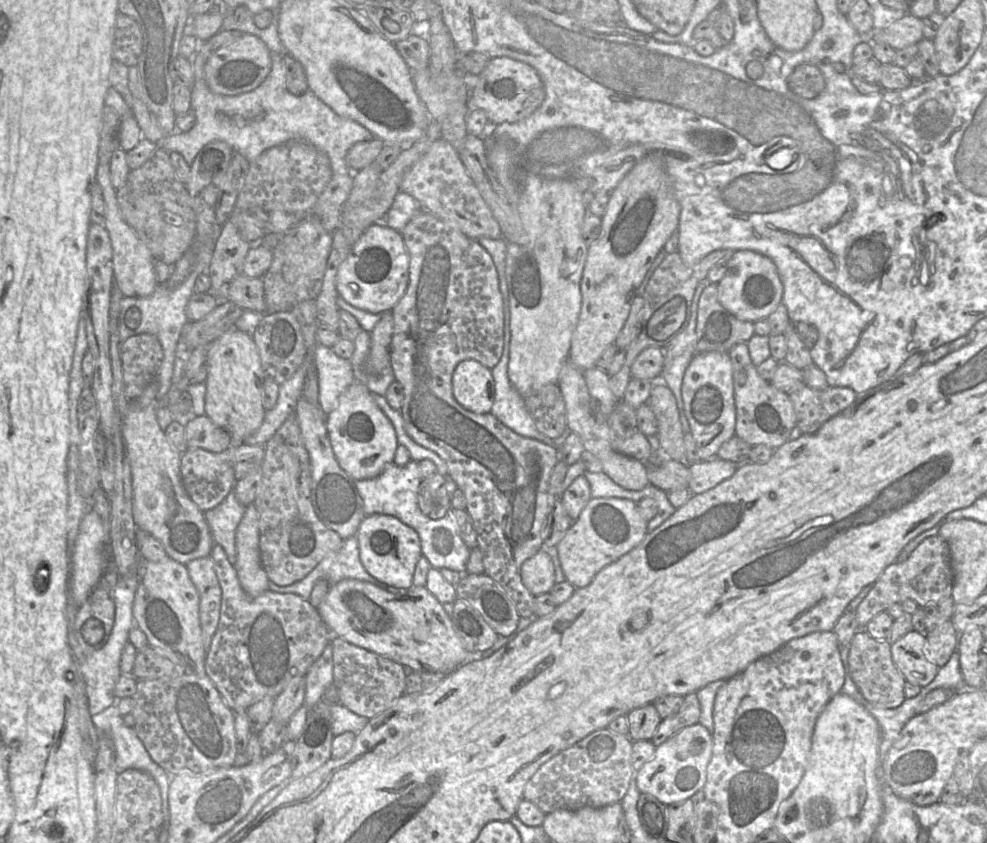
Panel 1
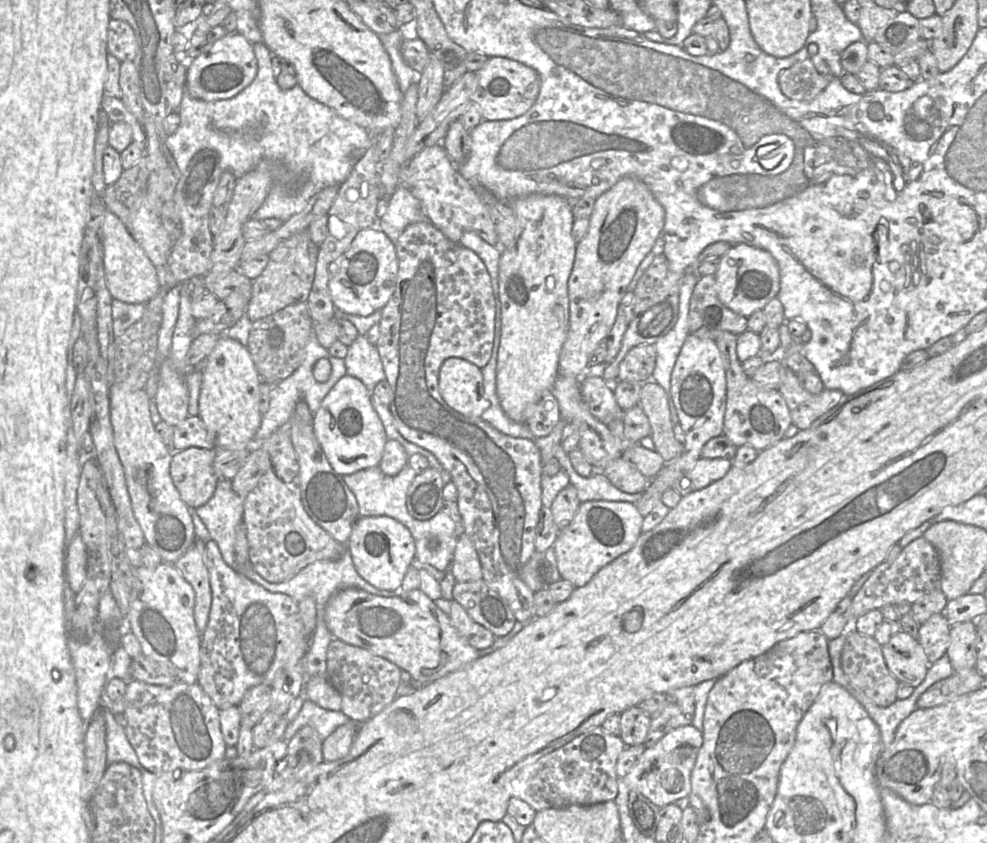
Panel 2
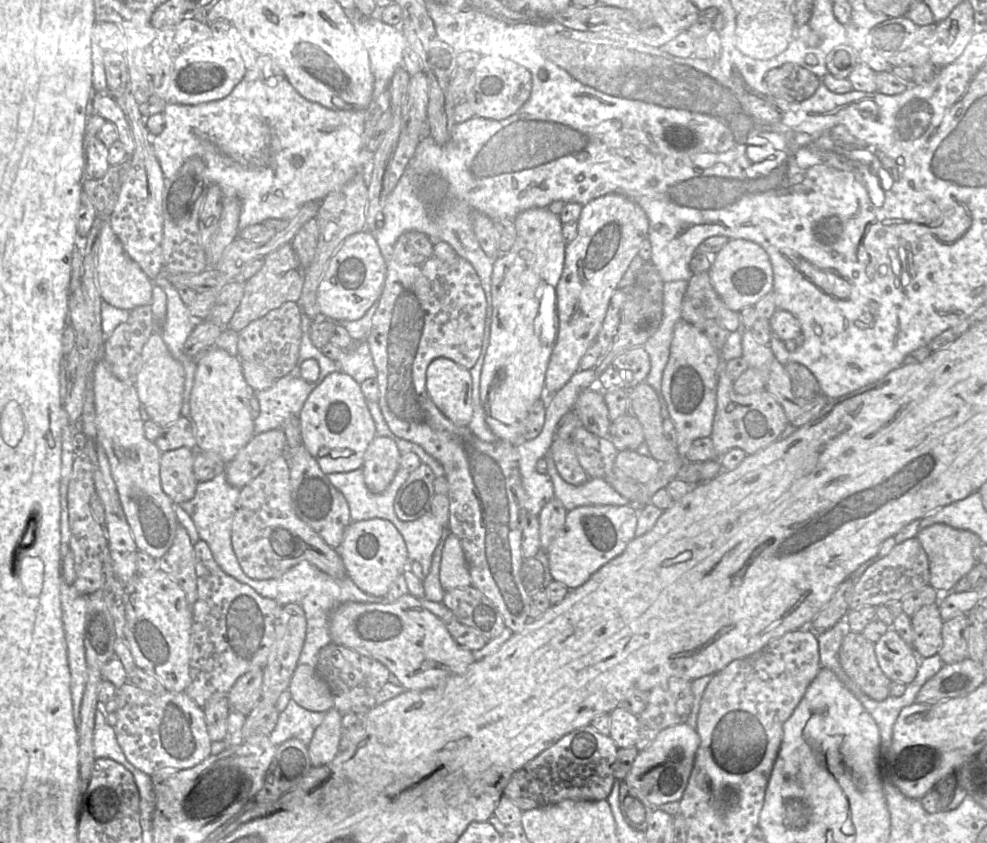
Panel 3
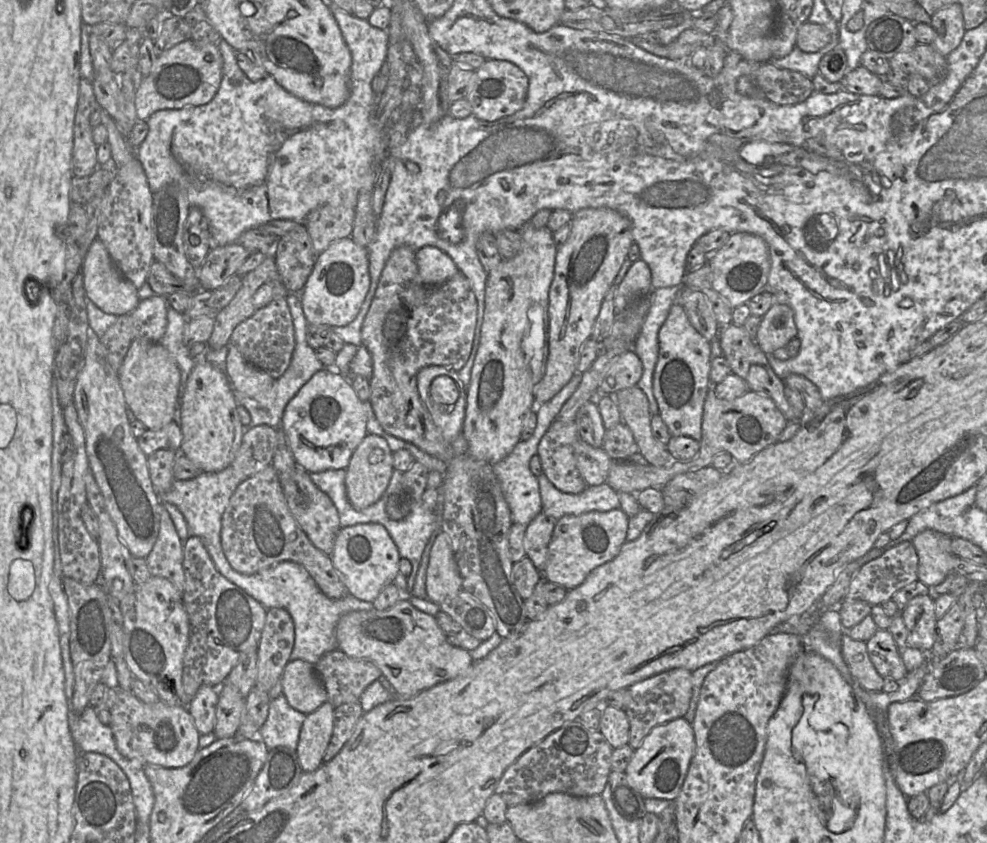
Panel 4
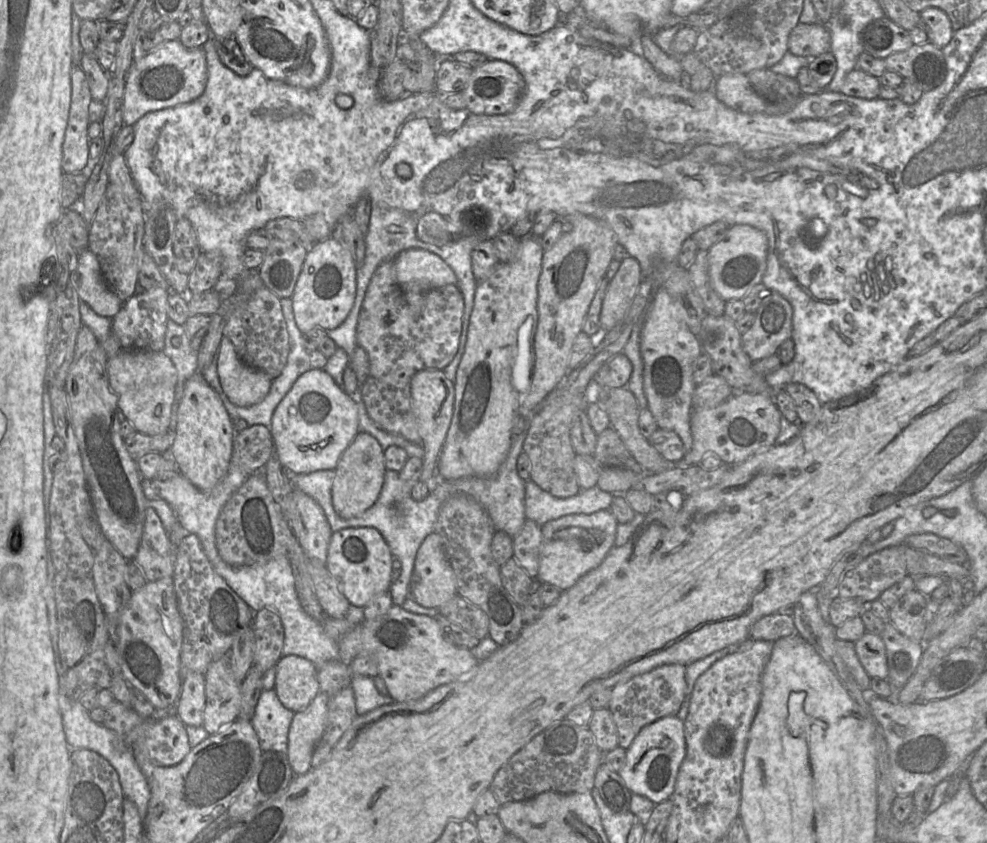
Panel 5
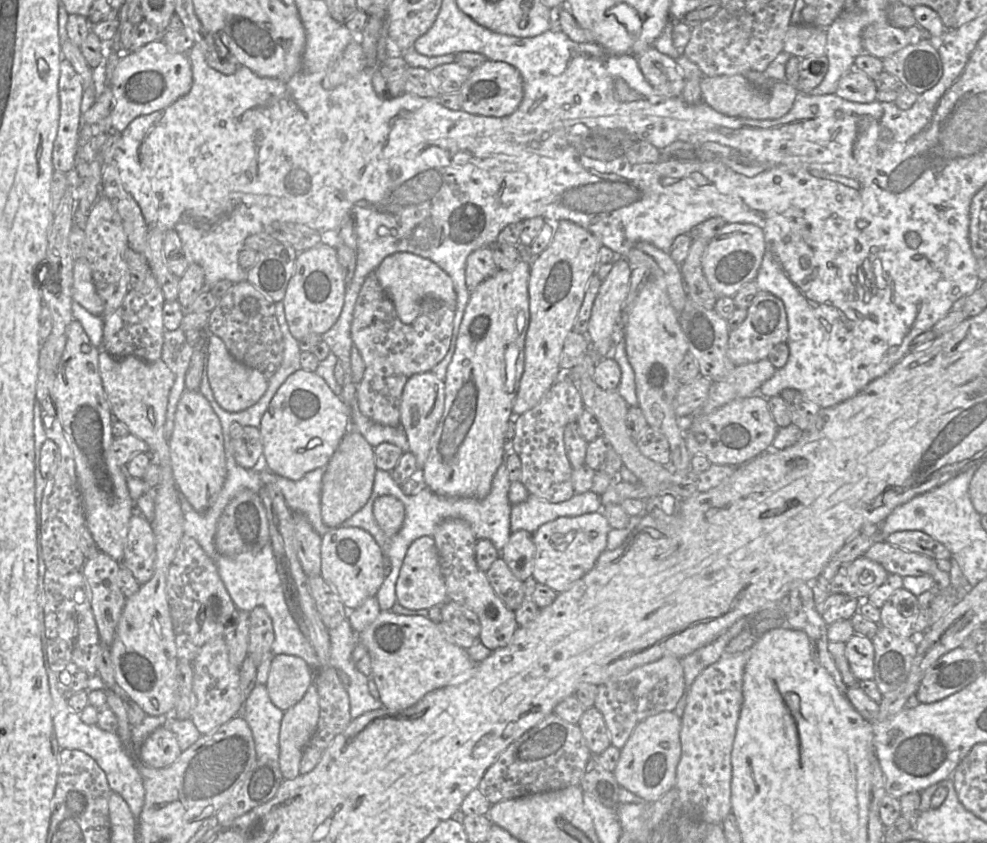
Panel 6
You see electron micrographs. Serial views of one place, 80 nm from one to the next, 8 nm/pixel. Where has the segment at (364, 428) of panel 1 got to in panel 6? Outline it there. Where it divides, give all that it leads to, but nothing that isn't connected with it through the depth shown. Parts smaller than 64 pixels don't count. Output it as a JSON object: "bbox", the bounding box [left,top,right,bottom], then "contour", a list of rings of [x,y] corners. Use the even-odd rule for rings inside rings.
{"bbox":[258,370,350,481],"contour":[[[299,370],[280,386],[258,428],[265,468],[295,481],[328,465],[342,439],[350,431],[350,408],[315,372]]]}

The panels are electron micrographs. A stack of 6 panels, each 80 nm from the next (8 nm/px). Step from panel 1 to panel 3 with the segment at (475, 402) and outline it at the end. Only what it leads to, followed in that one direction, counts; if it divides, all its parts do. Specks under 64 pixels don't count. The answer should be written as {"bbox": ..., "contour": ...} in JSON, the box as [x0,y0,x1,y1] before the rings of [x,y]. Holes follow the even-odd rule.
{"bbox":[426,358,473,426],"contour":[[[439,358],[427,368],[426,387],[428,394],[451,422],[467,426],[473,417],[473,383],[470,371],[452,360]]]}

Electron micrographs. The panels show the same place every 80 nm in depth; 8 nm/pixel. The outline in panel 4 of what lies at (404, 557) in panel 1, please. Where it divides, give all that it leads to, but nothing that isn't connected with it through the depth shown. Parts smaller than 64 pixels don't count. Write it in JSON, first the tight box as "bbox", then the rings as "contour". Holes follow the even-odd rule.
{"bbox":[330,523,401,602],"contour":[[[377,523],[343,527],[335,539],[330,556],[343,579],[347,594],[366,602],[372,602],[399,573],[401,557],[397,546],[385,527]]]}

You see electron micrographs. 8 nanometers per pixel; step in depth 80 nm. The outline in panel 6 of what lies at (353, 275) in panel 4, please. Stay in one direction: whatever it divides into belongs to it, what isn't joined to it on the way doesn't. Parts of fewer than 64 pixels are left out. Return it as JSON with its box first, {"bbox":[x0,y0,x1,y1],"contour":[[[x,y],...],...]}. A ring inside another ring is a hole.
{"bbox":[283,242,346,341],"contour":[[[322,242],[300,252],[295,271],[283,298],[285,317],[292,336],[298,341],[310,334],[322,335],[338,320],[344,305],[346,283],[344,270],[338,261],[337,249]]]}

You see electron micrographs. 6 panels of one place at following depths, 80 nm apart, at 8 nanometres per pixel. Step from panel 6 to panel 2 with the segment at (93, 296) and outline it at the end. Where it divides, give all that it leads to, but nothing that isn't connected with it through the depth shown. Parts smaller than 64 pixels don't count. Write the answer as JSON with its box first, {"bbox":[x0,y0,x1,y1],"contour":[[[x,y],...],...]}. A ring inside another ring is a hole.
{"bbox":[99,211,159,304],"contour":[[[110,211],[105,212],[99,236],[104,250],[103,278],[111,297],[128,304],[148,303],[159,292],[159,282],[157,268],[143,248],[132,237],[121,219]]]}

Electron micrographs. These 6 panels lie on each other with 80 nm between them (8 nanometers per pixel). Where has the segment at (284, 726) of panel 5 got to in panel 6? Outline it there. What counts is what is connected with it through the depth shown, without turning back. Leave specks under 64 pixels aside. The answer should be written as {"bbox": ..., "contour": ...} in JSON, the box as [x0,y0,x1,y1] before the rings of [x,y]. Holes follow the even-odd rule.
{"bbox":[240,684,284,759],"contour":[[[256,684],[244,700],[240,715],[248,723],[257,759],[279,759],[279,732],[284,711],[271,701],[265,685]]]}

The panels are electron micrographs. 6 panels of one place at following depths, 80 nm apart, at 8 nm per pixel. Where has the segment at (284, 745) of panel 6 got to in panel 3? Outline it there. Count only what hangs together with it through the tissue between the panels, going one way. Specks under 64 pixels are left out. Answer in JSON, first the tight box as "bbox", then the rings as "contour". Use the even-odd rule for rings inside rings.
{"bbox":[308,708,341,767],"contour":[[[332,708],[325,712],[322,723],[315,729],[308,744],[312,767],[328,764],[339,754],[341,717],[338,710]]]}

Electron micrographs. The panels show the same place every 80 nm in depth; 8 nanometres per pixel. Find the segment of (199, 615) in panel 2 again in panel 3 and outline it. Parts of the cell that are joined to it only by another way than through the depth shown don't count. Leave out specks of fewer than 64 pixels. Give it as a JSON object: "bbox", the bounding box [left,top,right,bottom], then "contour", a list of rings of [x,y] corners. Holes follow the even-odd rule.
{"bbox":[157,526,197,609],"contour":[[[182,526],[177,528],[169,551],[157,560],[157,568],[170,575],[182,587],[192,609],[197,600],[194,542]]]}

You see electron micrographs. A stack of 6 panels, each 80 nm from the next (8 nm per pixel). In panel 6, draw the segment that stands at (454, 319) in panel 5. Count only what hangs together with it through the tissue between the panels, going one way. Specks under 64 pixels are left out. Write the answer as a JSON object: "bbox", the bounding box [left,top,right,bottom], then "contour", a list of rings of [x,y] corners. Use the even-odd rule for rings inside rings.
{"bbox":[351,272,455,427],"contour":[[[372,272],[363,283],[353,311],[351,338],[365,364],[363,379],[356,386],[356,398],[361,413],[370,420],[389,427],[400,427],[400,406],[407,380],[418,373],[431,372],[447,355],[454,330],[455,309],[432,297],[419,299],[419,314],[410,324],[403,323],[394,304]]]}

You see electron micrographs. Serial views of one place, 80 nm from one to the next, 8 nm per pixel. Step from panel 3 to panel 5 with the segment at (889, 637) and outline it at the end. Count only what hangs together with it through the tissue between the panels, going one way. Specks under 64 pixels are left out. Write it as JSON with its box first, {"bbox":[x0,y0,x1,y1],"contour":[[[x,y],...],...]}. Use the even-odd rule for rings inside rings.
{"bbox":[855,633,887,678],"contour":[[[865,633],[855,641],[855,649],[861,665],[871,678],[887,677],[885,645],[880,634]]]}

